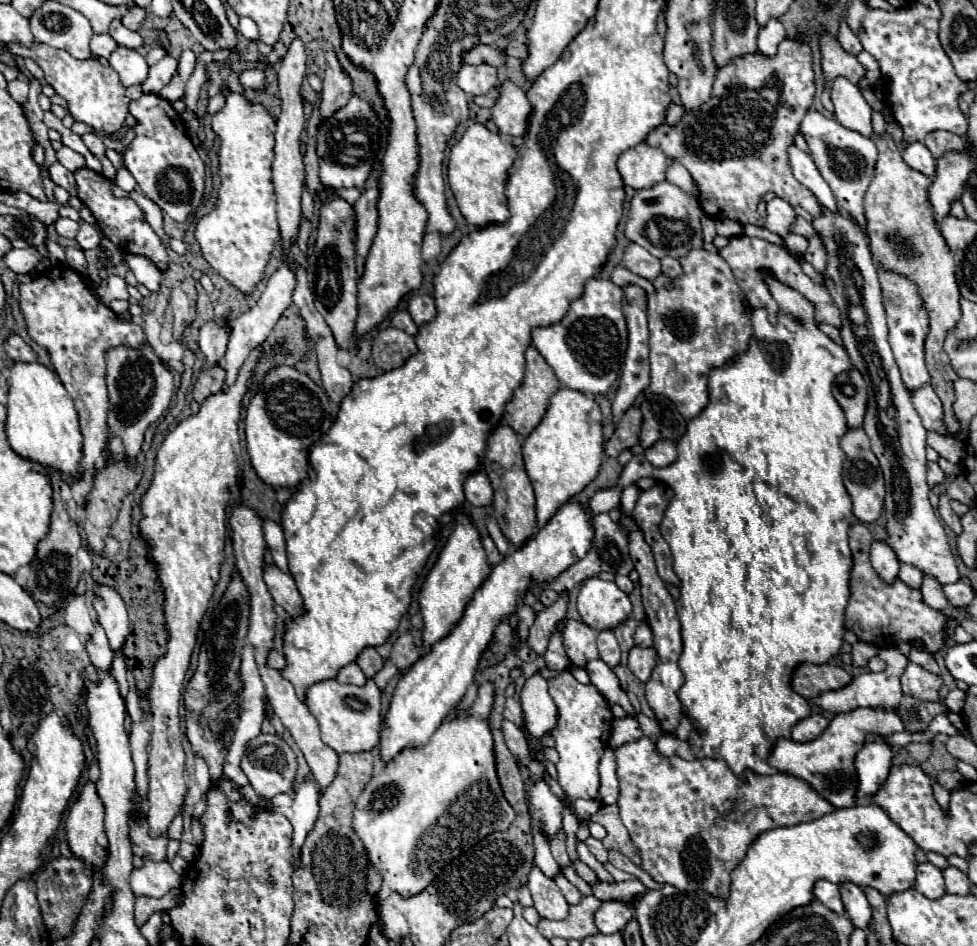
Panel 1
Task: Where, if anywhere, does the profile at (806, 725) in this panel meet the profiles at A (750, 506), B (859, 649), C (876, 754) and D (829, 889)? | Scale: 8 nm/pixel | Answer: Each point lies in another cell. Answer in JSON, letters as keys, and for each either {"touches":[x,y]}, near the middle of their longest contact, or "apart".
{"A":{"touches":[797,722]},"B":"apart","C":"apart","D":"apart"}

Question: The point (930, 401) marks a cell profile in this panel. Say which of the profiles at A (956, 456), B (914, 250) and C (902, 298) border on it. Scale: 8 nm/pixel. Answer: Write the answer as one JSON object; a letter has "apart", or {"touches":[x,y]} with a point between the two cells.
{"A":{"touches":[936,431]},"B":{"touches":[941,405]},"C":{"touches":[921,385]}}

